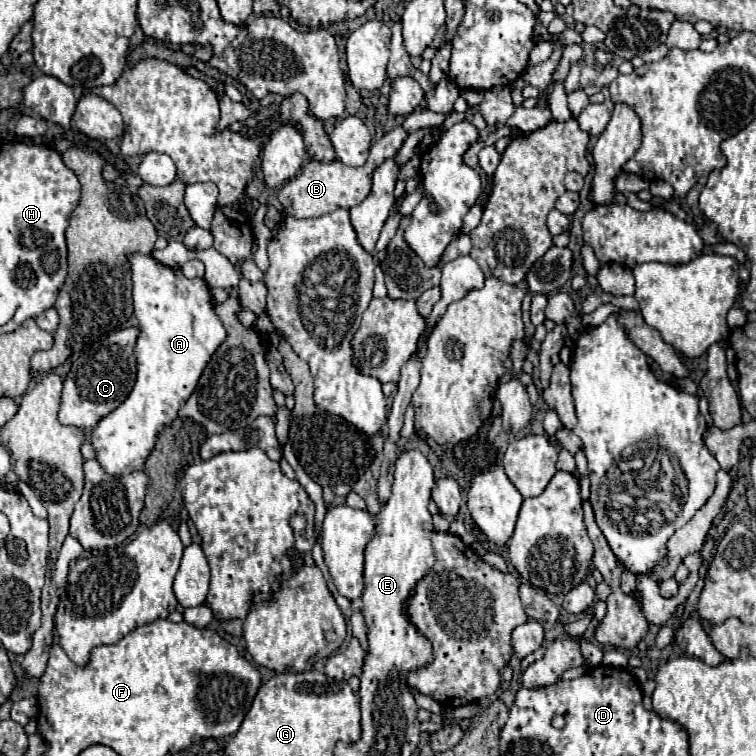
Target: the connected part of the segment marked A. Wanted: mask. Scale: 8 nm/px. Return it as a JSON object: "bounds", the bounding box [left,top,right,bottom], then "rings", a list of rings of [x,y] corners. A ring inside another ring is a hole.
{"bounds":[91,253,227,475],"rings":[[[131,253],[127,257],[127,263],[131,267],[131,279],[133,279],[133,309],[135,317],[139,319],[139,331],[141,331],[135,345],[137,381],[131,395],[115,411],[111,411],[111,415],[103,417],[97,423],[91,439],[97,453],[95,459],[99,459],[103,469],[111,475],[123,475],[135,469],[143,469],[157,435],[165,425],[169,425],[177,417],[179,407],[191,397],[211,355],[227,337],[227,331],[215,313],[213,293],[207,287],[205,279],[187,279],[179,269],[163,265],[155,257],[143,253]]]}

